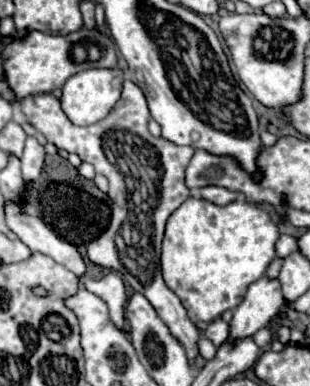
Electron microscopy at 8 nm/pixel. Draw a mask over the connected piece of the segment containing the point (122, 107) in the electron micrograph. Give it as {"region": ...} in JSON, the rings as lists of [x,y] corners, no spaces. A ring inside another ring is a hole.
{"region":[[[131,80],[123,82],[123,92],[115,108],[103,120],[83,128],[67,120],[59,100],[51,94],[27,96],[21,106],[25,108],[29,124],[33,124],[47,138],[47,142],[69,154],[77,154],[109,180],[109,198],[113,202],[111,222],[99,238],[89,242],[87,256],[97,266],[121,272],[123,280],[151,302],[157,316],[167,324],[169,332],[183,344],[189,364],[193,364],[195,356],[199,354],[199,330],[189,320],[177,294],[171,292],[163,282],[159,254],[169,214],[189,198],[189,188],[185,186],[185,168],[195,154],[195,148],[175,146],[165,138],[155,138],[149,134],[147,100],[141,88]]]}

